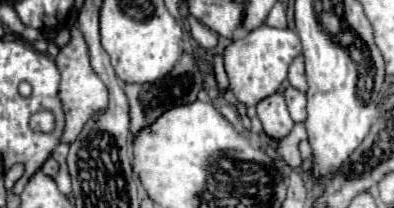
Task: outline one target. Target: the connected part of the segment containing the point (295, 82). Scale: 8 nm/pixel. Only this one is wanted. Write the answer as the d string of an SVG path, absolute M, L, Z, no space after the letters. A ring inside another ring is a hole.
M297 56L293 58L293 62L289 64L289 74L287 74L287 80L293 88L301 90L301 92L307 92L307 80L305 80L305 68L303 68L303 56Z

